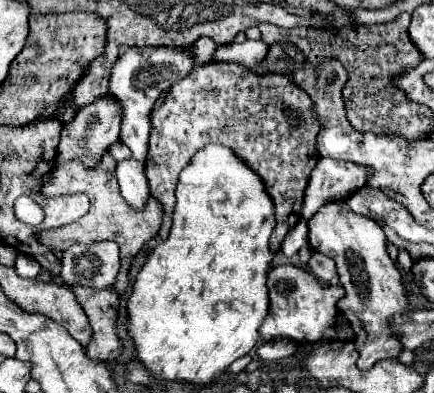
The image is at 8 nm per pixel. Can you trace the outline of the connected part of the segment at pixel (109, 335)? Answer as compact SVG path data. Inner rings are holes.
M67 286L67 288L77 296L77 302L85 310L89 324L93 328L91 342L87 346L87 356L95 358L95 360L113 360L121 352L121 342L115 336L115 314L117 314L117 306L119 306L119 292L113 286L107 286L105 290L89 290L83 286Z

